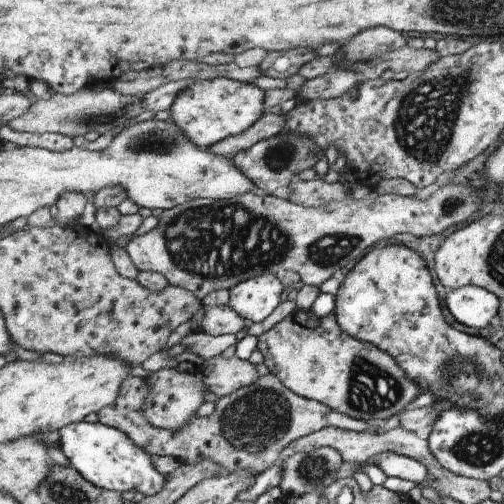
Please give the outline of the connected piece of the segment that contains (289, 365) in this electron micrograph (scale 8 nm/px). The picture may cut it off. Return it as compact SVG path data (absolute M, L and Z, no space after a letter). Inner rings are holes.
M300 308L292 316L285 318L284 322L263 334L259 338L258 349L266 356L265 364L256 366L260 370L260 376L268 376L272 372L293 392L320 402L334 411L350 415L354 419L362 421L390 419L402 413L408 404L422 393L421 387L408 378L390 354L349 335L339 325L334 313L318 318L312 314L311 309Z

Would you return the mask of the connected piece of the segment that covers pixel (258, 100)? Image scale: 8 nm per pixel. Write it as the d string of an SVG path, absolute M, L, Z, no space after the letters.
M226 77L196 79L192 86L178 94L171 108L171 121L176 122L198 146L210 148L230 136L250 130L265 115L266 96L266 91L256 83Z

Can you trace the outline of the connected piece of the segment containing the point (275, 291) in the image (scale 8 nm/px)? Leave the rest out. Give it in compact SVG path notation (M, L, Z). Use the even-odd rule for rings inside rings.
M266 272L262 276L240 283L231 290L231 306L251 323L268 320L283 303L286 286L282 275Z

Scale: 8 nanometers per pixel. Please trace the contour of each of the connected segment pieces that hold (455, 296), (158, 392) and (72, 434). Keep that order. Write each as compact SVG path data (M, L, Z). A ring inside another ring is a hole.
M466 285L449 290L446 306L460 324L472 328L484 328L491 324L498 314L500 300L485 288Z
M165 368L154 373L148 380L151 383L151 396L146 404L147 420L153 426L170 431L183 430L190 426L206 403L207 391L212 392L208 390L204 376L199 371L190 373L180 372L176 368Z
M85 421L74 423L60 432L64 454L95 486L122 494L135 490L145 496L158 495L167 489L173 472L172 467L156 463L155 457L140 447L126 432L101 422L91 424Z

